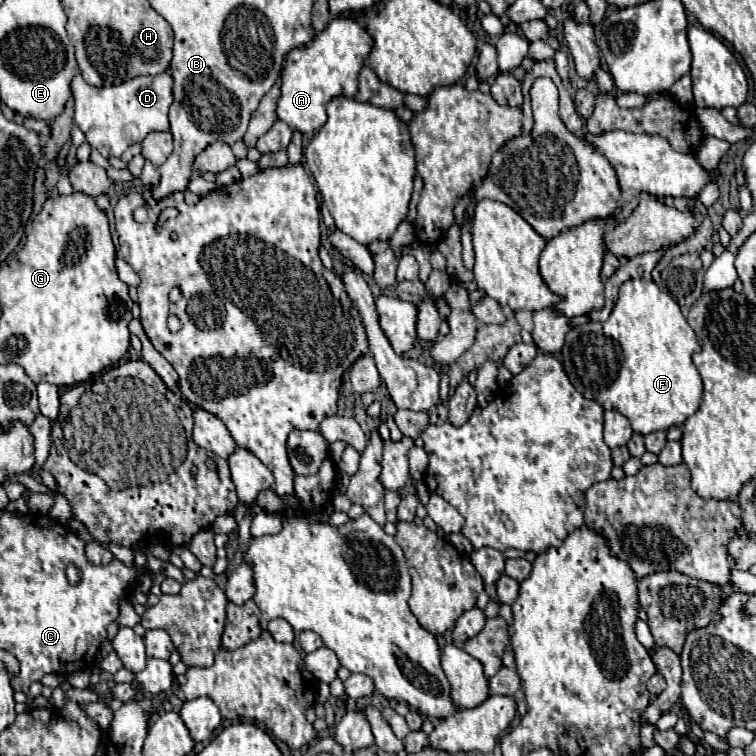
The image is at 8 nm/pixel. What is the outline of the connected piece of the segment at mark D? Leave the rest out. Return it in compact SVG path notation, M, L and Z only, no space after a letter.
M78 73L72 79L72 93L76 101L74 123L84 131L90 147L97 149L104 158L120 157L124 153L120 149L126 143L142 143L150 131L170 129L168 109L174 101L172 85L172 75L162 73L156 77L136 77L114 87L90 87Z

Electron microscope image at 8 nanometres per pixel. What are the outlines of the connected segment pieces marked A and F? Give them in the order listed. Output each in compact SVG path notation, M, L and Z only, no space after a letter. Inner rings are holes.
M332 19L322 33L304 49L294 49L286 55L282 69L280 99L276 115L292 131L316 133L326 123L326 103L334 97L354 97L358 91L358 71L364 65L372 47L372 39L364 27L352 19Z
M638 279L626 281L620 287L620 297L608 321L578 325L566 335L566 343L562 347L562 367L582 397L594 399L602 405L602 409L622 413L630 421L634 433L648 435L684 425L684 421L702 403L702 379L692 363L694 351L700 351L700 343L684 319L678 303L668 293L658 289L654 281Z

